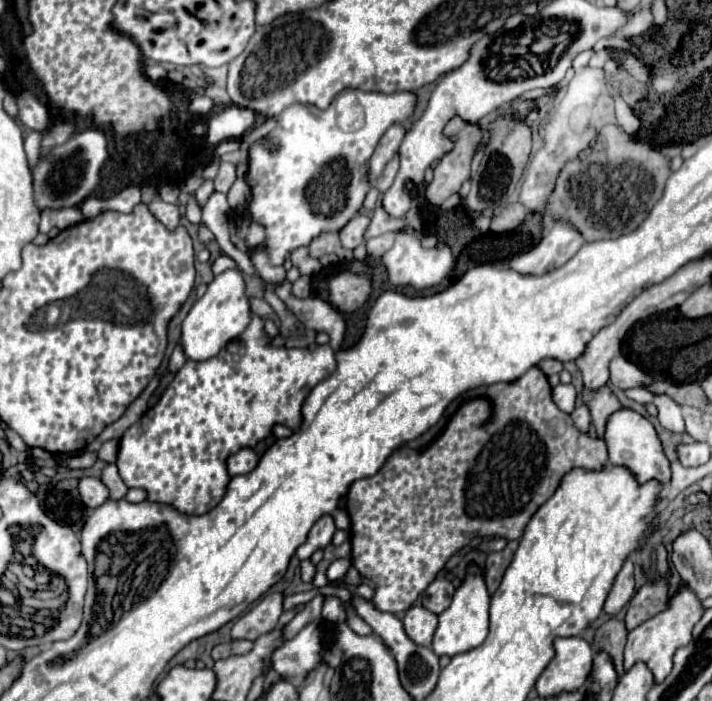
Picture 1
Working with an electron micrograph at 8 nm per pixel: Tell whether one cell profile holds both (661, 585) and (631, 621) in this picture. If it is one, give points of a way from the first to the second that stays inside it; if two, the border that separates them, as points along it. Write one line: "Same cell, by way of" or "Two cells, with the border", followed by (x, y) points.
Same cell, by way of (640, 610), (630, 615)

